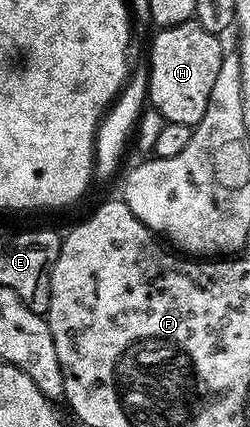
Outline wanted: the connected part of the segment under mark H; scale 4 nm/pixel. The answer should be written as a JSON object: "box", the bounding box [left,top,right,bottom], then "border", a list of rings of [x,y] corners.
{"box":[147,19,226,125],"border":[[[195,19],[172,25],[166,29],[158,28],[156,32],[157,34],[153,37],[153,50],[150,51],[149,59],[147,59],[148,104],[159,110],[166,121],[197,125],[199,119],[203,119],[203,111],[207,111],[207,99],[211,99],[211,87],[215,87],[215,78],[219,75],[219,63],[226,55],[226,50],[221,49],[222,38],[204,29]]]}

